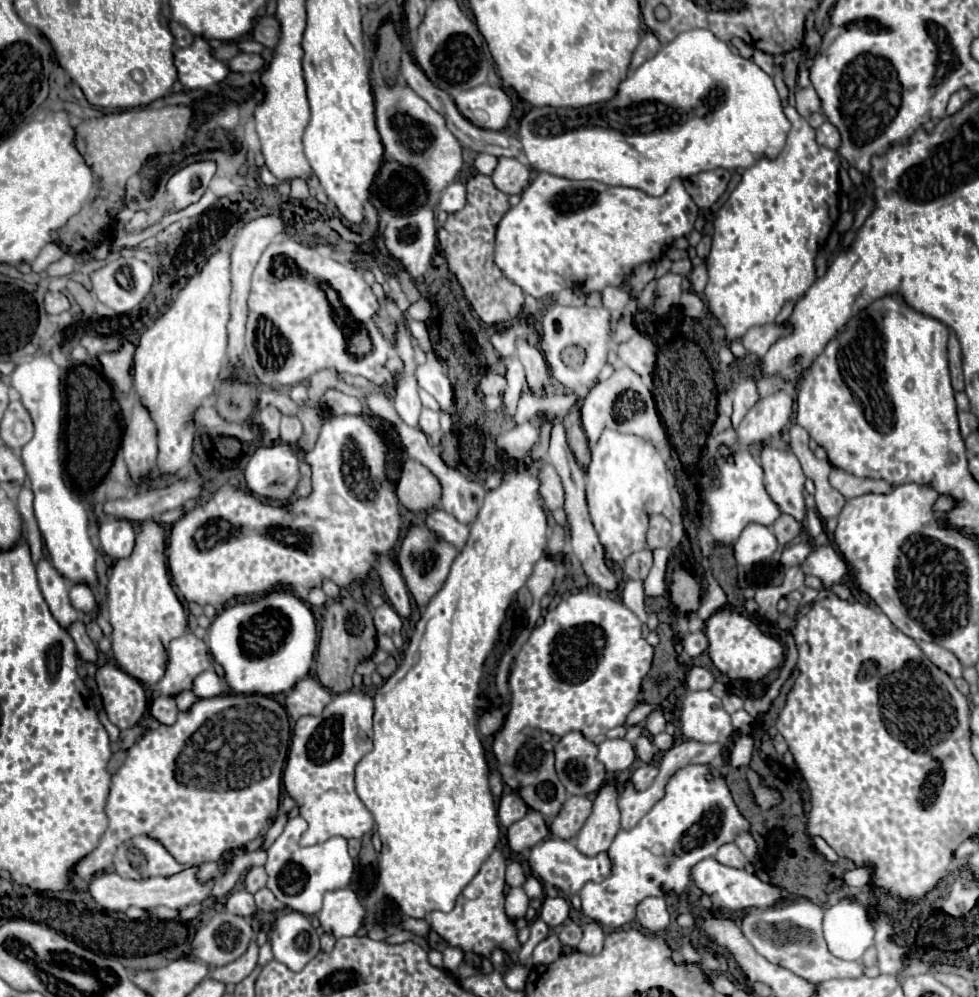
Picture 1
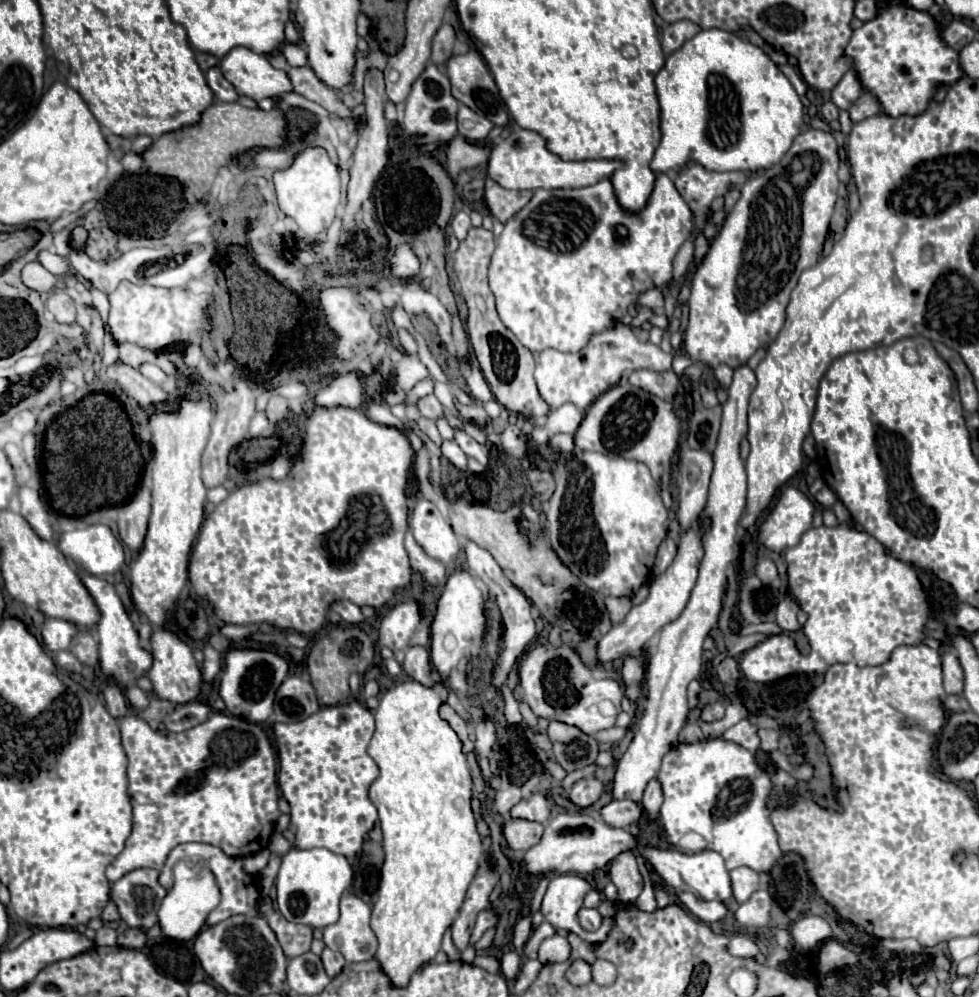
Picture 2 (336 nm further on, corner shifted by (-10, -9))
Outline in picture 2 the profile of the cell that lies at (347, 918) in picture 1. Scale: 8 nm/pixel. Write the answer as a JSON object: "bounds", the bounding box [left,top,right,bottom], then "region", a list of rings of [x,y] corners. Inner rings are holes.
{"bounds":[324,894,378,962],"region":[[[344,894],[340,900],[340,920],[324,928],[324,942],[348,962],[372,960],[378,940],[370,928],[370,906],[354,894]]]}

